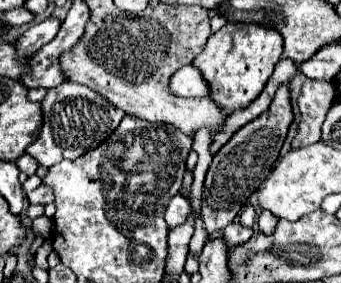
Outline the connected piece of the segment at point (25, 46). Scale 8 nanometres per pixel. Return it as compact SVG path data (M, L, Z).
M48 17L46 21L42 21L42 23L38 23L38 25L32 25L32 27L16 41L16 49L20 49L20 57L32 55L34 49L40 49L40 45L52 41L54 35L58 33L60 25L62 25L62 23L60 23L56 17Z

